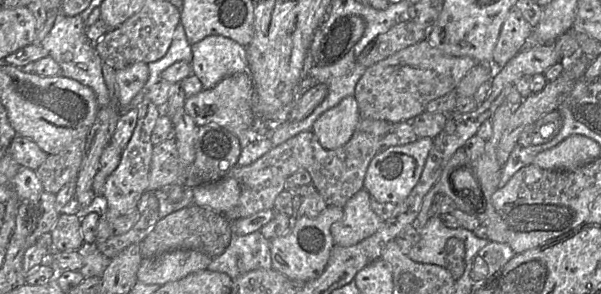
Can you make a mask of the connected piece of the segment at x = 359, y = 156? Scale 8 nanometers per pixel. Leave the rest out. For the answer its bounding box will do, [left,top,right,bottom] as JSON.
[225,130,380,222]

